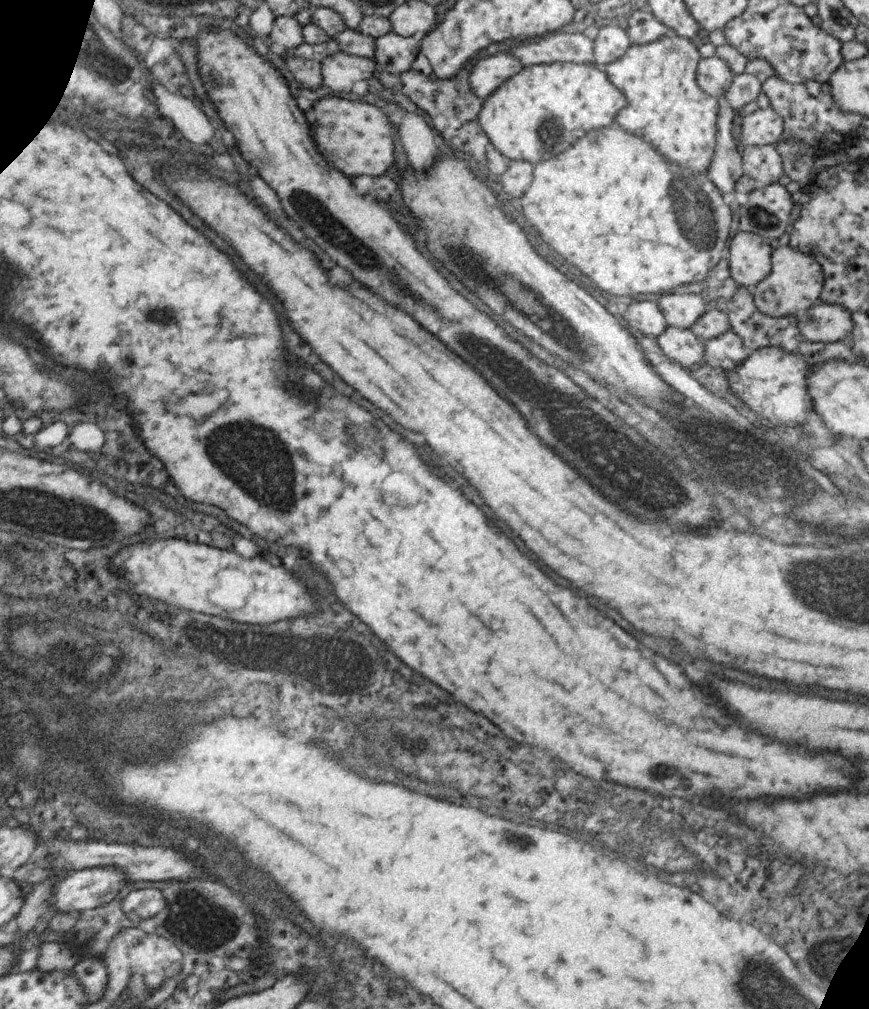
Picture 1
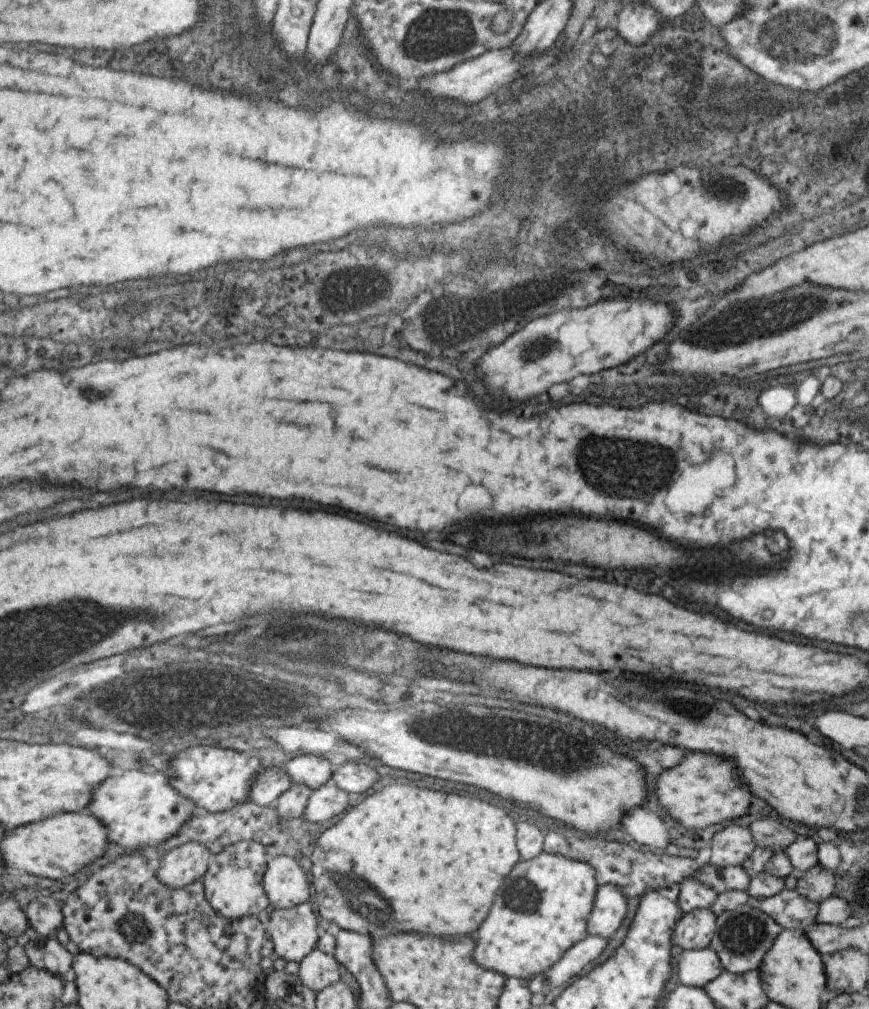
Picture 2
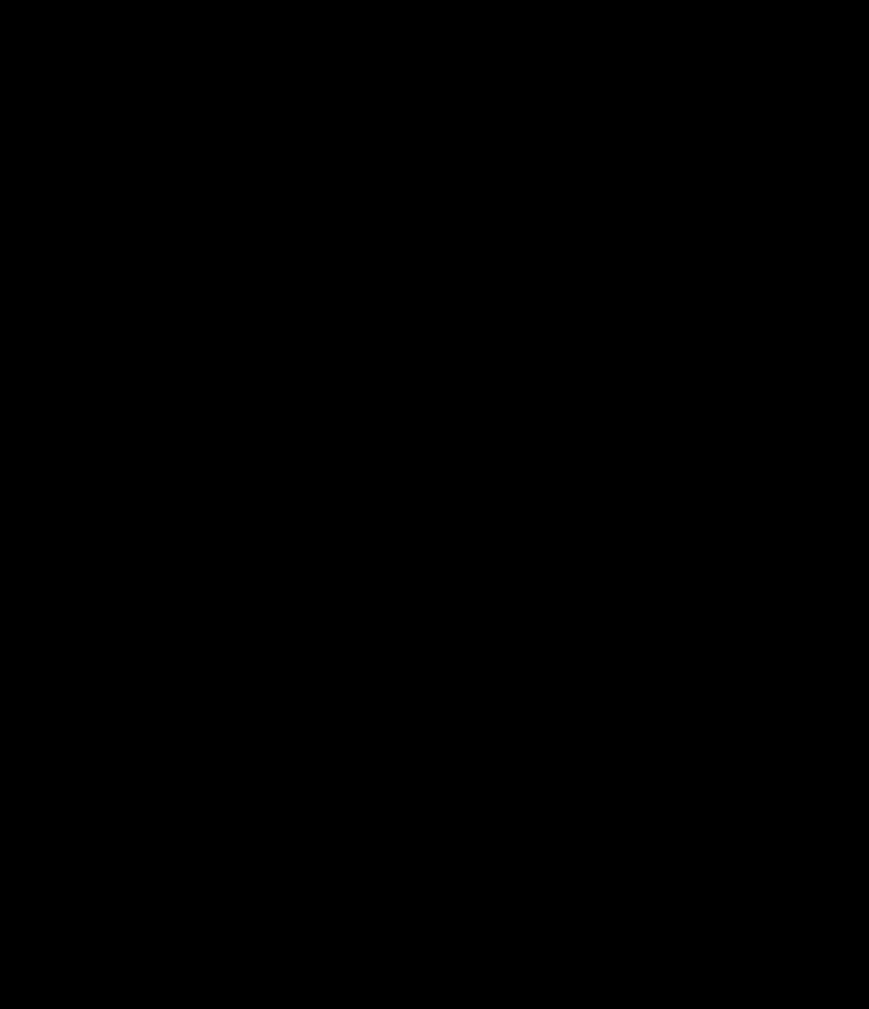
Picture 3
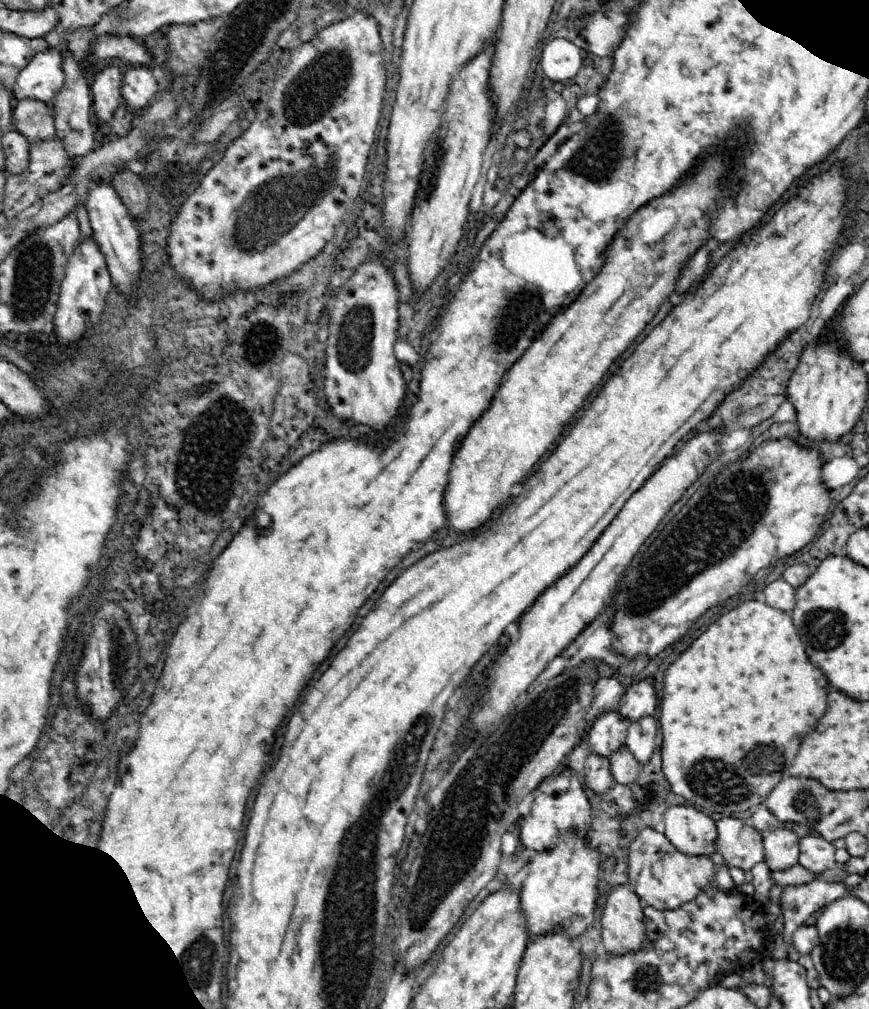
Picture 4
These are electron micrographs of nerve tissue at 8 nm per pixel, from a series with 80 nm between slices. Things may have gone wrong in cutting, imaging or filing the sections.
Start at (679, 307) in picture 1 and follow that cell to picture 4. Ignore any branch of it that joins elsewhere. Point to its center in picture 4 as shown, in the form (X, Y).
(640, 741)

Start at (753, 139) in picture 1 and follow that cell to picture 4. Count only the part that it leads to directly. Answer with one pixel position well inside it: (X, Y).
(816, 854)

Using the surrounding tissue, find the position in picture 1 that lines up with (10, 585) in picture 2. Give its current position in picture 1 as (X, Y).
(846, 648)

